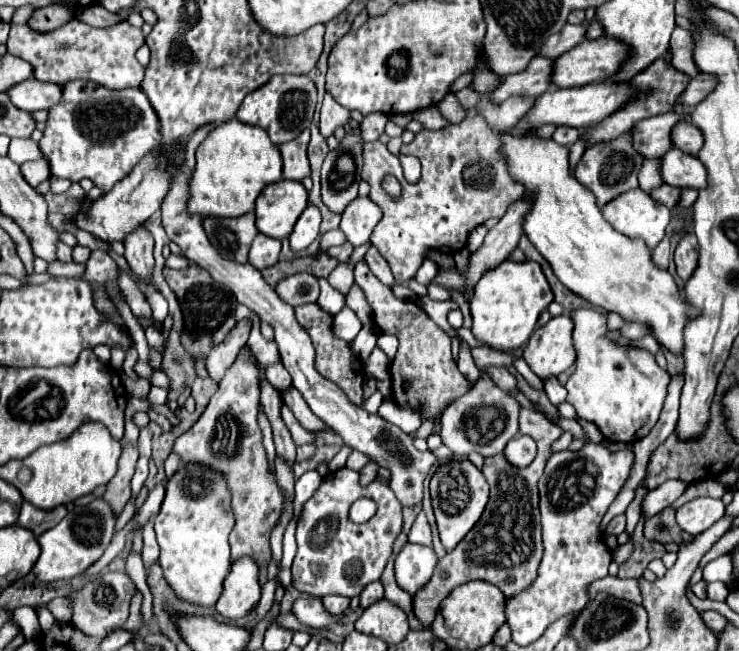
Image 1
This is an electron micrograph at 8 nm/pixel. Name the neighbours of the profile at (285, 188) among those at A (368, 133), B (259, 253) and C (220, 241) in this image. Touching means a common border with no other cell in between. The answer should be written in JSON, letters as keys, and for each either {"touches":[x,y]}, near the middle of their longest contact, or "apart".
{"A":"apart","B":{"touches":[269,236]},"C":{"touches":[255,223]}}

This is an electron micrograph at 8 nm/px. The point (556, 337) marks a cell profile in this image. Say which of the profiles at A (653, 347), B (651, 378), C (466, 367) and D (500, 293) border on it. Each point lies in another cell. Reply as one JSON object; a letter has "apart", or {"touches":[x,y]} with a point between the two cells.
{"A":"apart","B":{"touches":[572,337]},"C":"apart","D":{"touches":[529,337]}}

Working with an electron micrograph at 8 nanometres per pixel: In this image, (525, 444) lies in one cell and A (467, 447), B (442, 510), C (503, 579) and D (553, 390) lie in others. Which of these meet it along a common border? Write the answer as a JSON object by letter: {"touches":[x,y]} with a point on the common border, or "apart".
{"A":{"touches":[509,440]},"B":"apart","C":{"touches":[531,461]},"D":"apart"}

